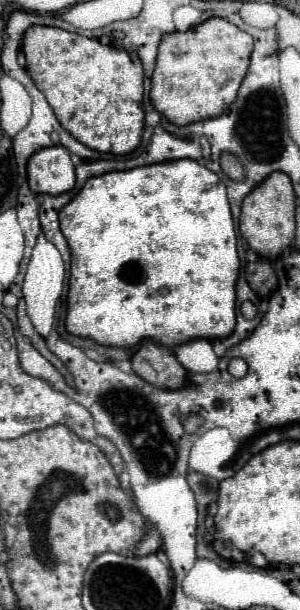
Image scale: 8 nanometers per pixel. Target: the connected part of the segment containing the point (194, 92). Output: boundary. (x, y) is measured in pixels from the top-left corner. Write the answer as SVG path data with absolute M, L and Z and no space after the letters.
M212 17L188 31L162 37L152 75L150 101L158 113L176 125L218 117L236 99L252 53L252 37L226 19Z

